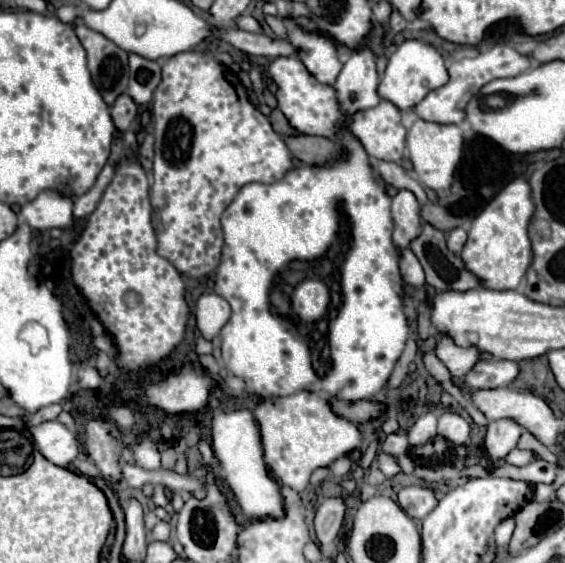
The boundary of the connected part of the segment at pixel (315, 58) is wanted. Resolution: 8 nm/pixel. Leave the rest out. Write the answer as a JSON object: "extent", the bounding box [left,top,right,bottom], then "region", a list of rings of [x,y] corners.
{"extent":[289,27,341,85],"region":[[[295,27],[289,31],[289,41],[301,49],[301,61],[313,73],[313,77],[323,85],[333,85],[339,71],[341,61],[335,51],[335,43],[329,37],[317,35],[317,33],[305,33],[303,29]]]}

